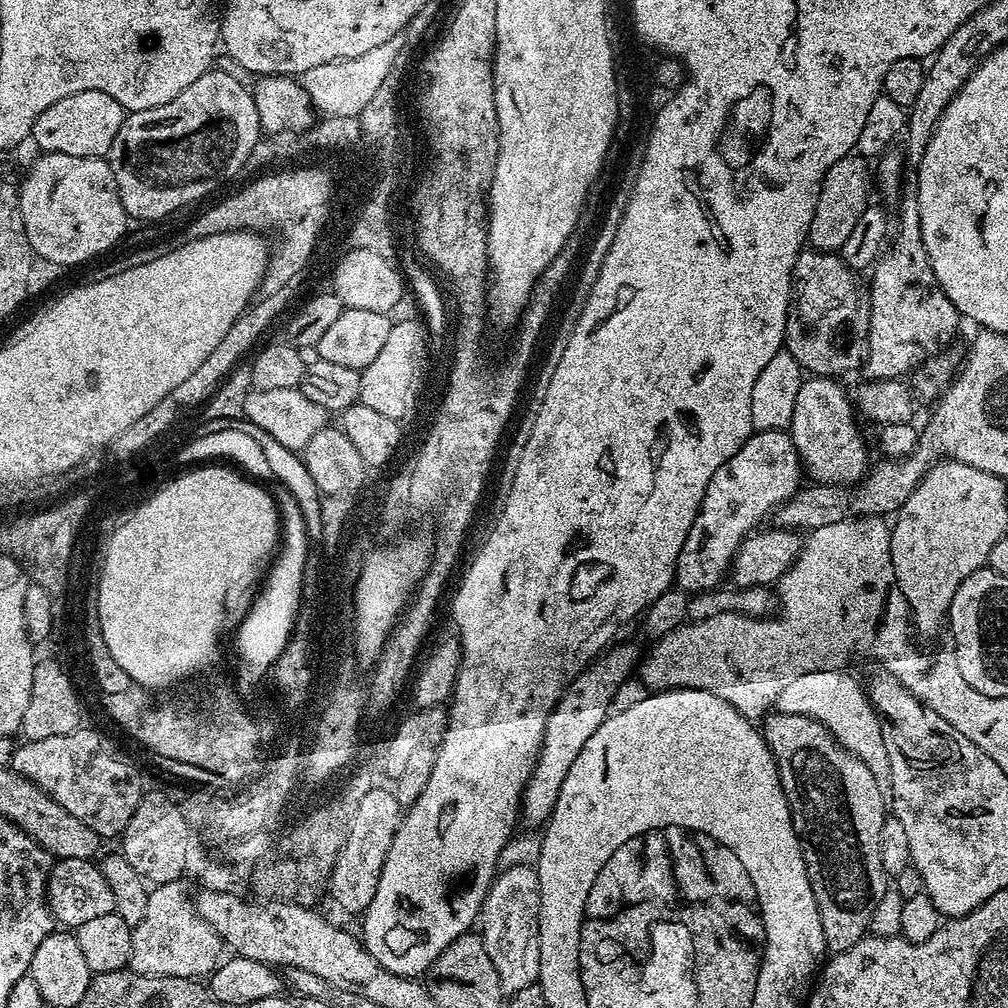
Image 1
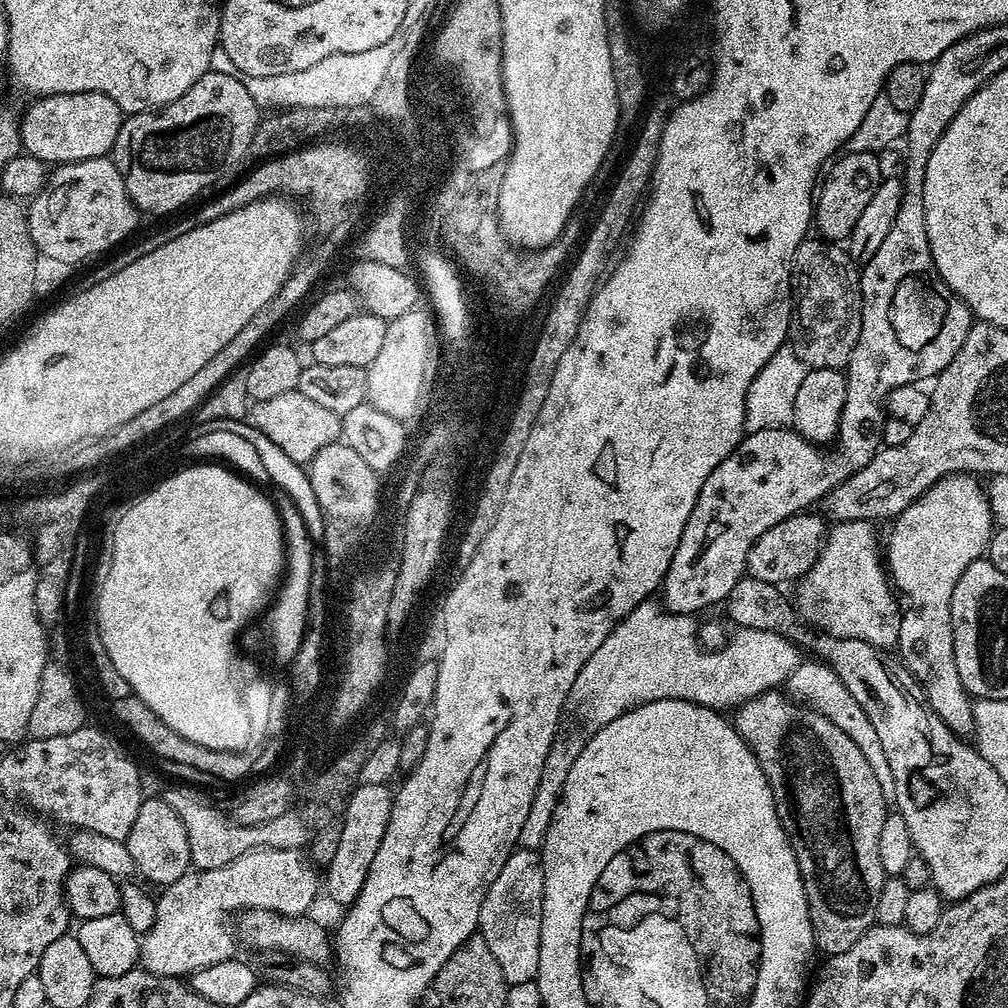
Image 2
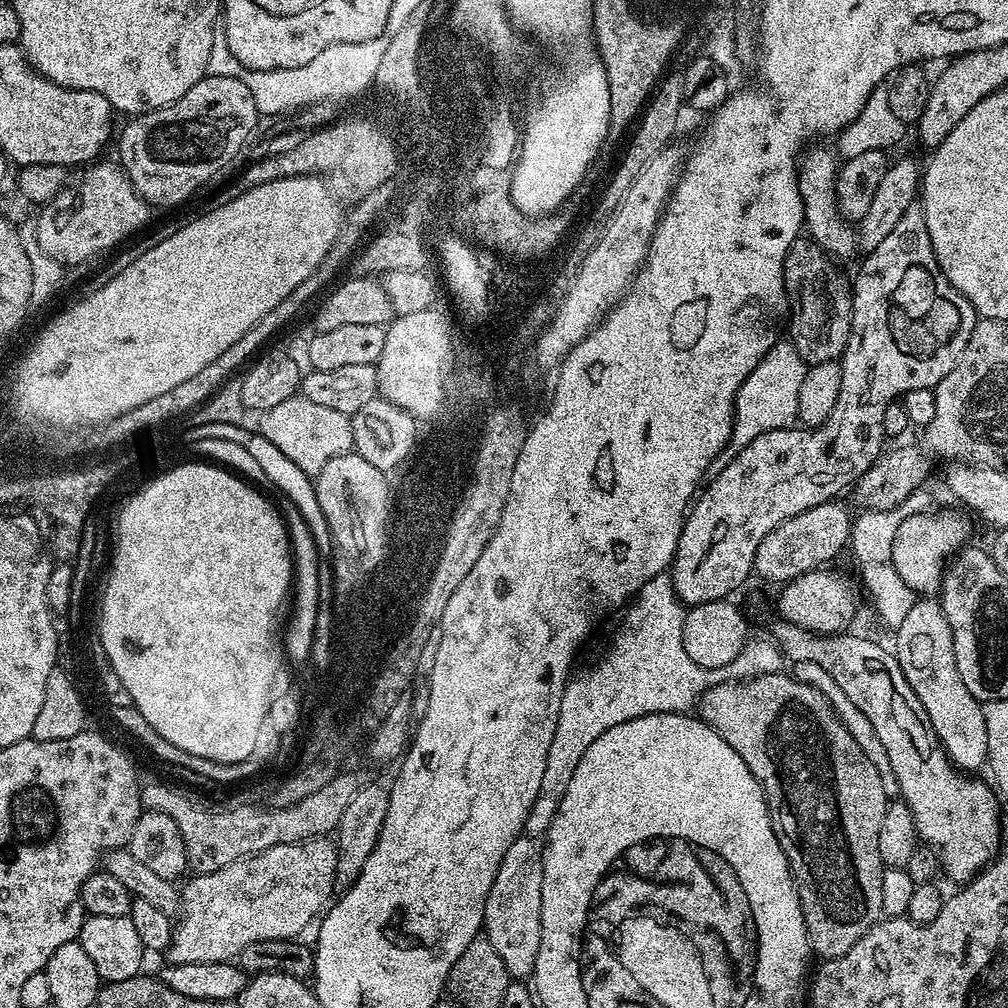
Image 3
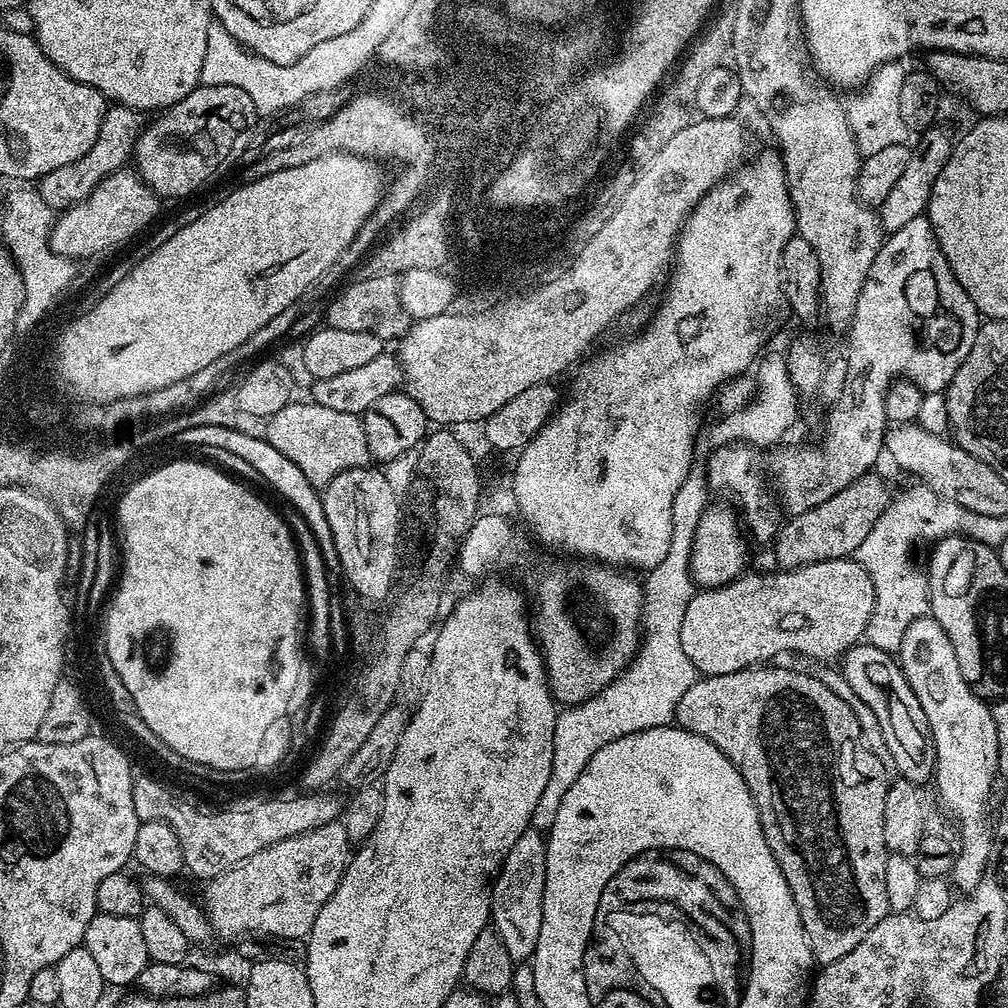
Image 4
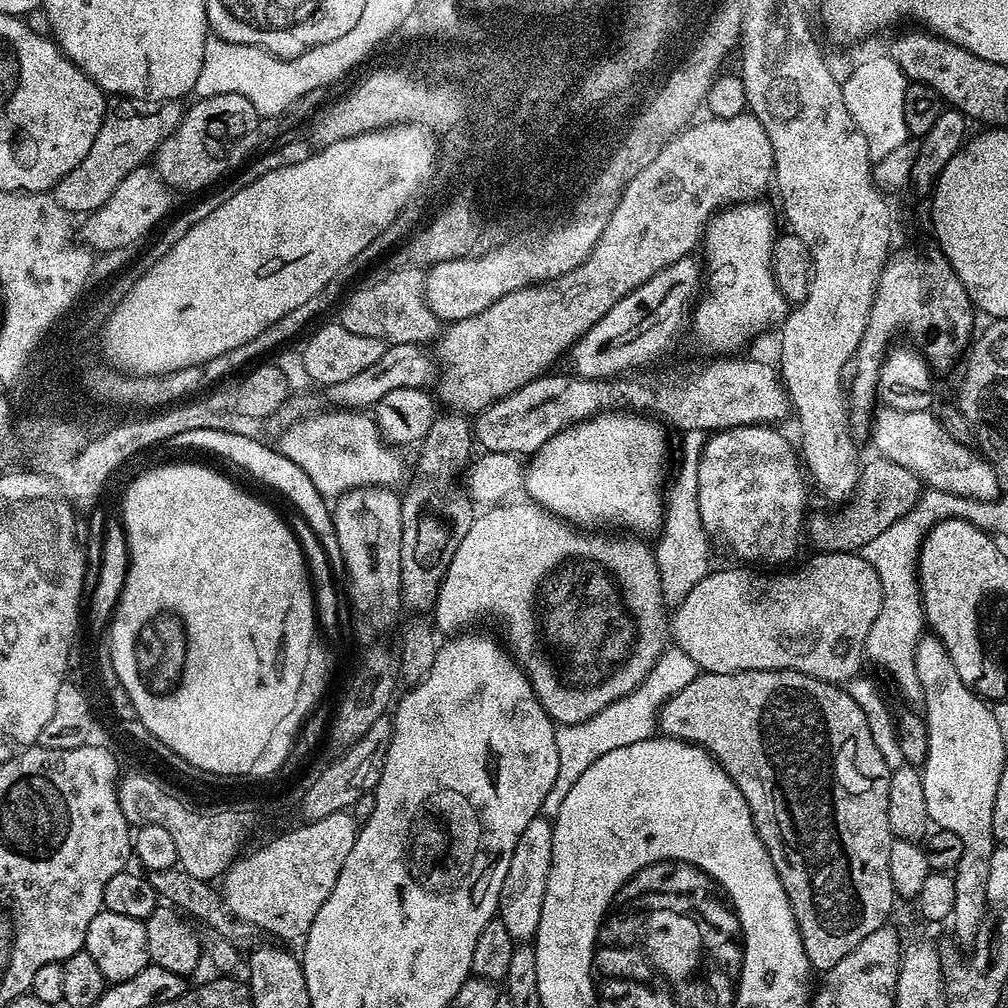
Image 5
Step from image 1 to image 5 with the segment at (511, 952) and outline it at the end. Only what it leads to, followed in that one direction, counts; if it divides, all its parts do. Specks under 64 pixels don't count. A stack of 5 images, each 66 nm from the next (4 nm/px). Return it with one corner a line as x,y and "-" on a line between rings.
543,815
536,816
522,830
522,838
514,846
514,854
510,858
510,870
506,870
506,879
502,881
502,894
500,895
500,907
498,919
510,930
513,941
528,942
533,939
538,930
538,922
542,918
542,898
546,898
546,878
550,874
550,862
552,861
552,826
553,821

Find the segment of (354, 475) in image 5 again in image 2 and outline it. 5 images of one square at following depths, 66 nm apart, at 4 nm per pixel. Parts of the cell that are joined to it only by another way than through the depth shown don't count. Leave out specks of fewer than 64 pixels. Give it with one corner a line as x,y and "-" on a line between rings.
299,390
290,394
278,394
278,398
266,398
255,401
250,408
251,423
256,425
274,446
279,446
294,462
301,466
311,464
312,459
322,450
322,446
335,444
341,439
340,421
342,417
334,414
334,410
326,410
311,398
306,398

